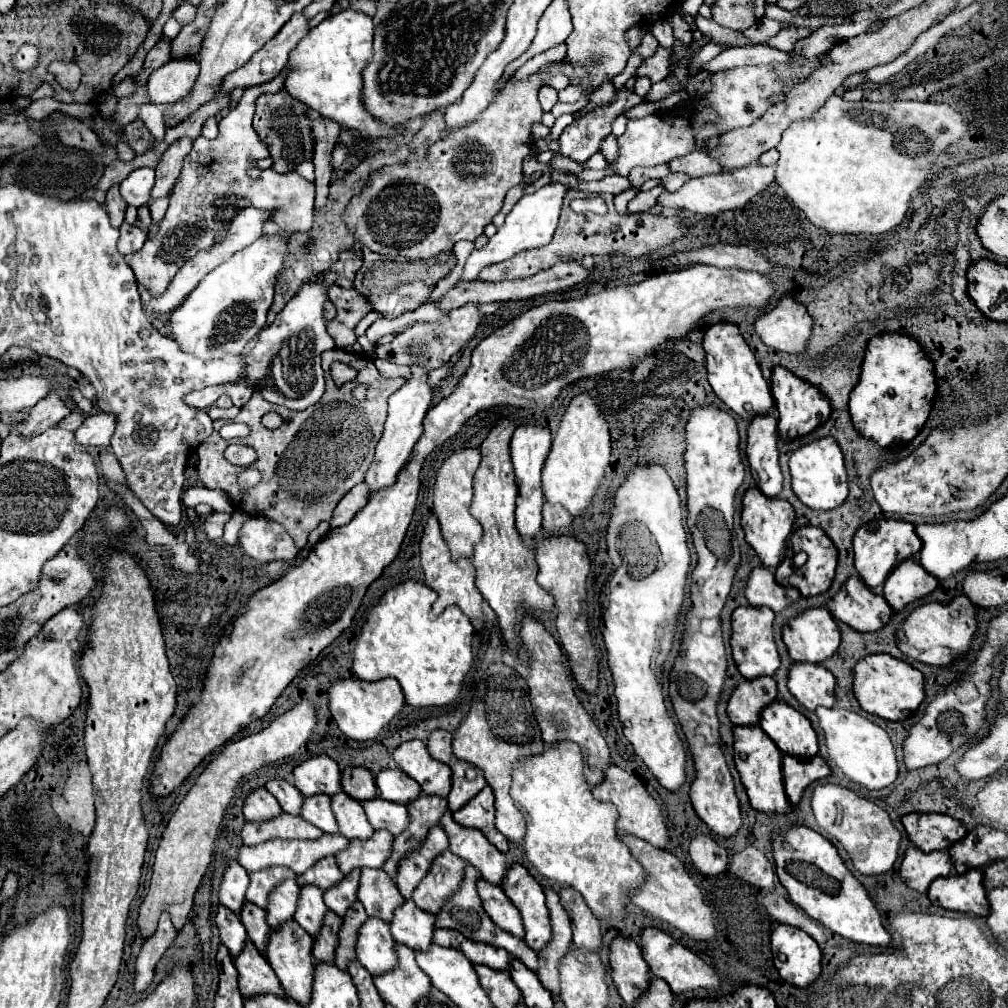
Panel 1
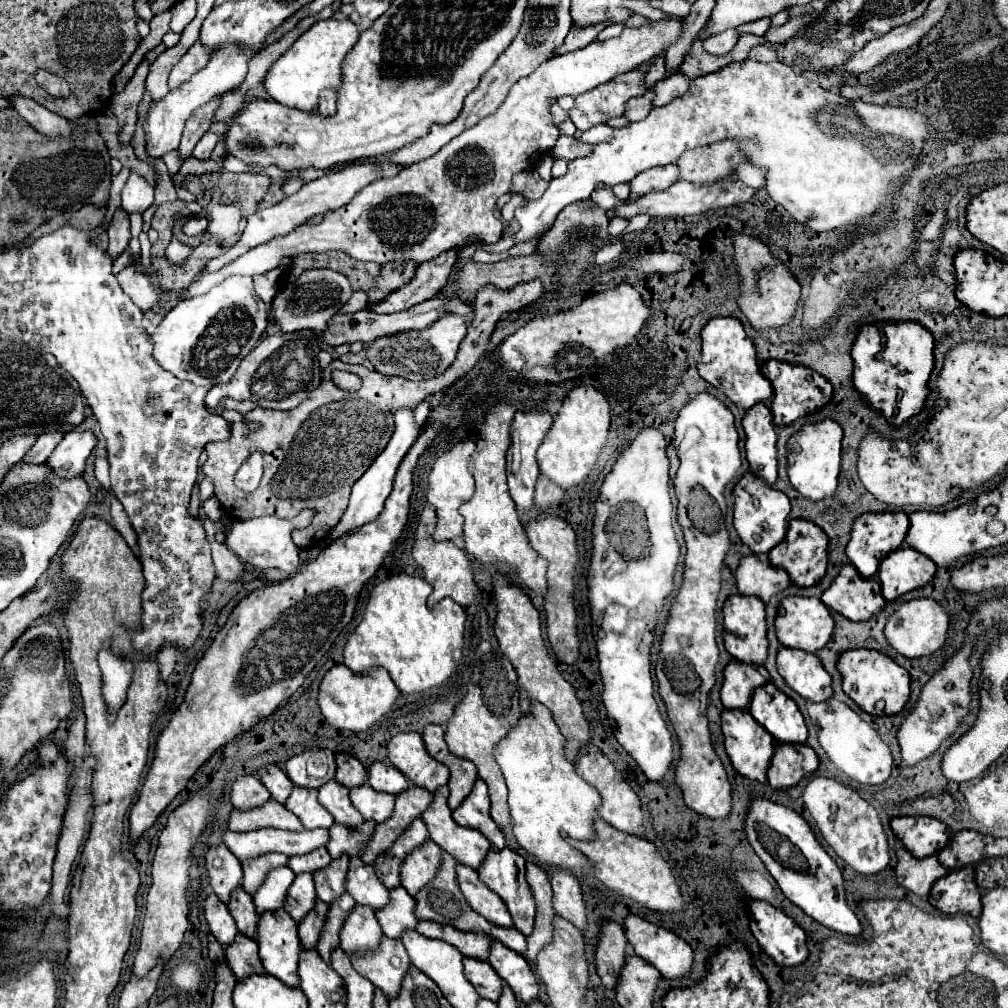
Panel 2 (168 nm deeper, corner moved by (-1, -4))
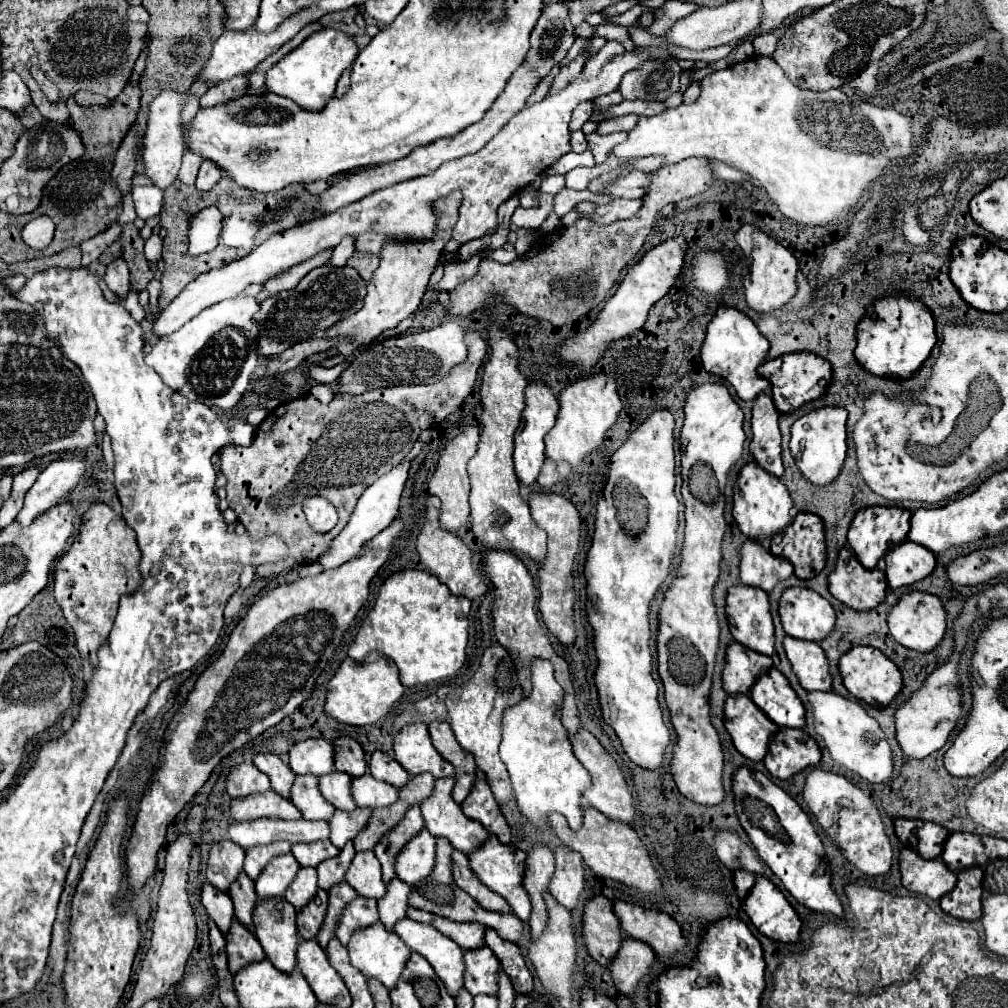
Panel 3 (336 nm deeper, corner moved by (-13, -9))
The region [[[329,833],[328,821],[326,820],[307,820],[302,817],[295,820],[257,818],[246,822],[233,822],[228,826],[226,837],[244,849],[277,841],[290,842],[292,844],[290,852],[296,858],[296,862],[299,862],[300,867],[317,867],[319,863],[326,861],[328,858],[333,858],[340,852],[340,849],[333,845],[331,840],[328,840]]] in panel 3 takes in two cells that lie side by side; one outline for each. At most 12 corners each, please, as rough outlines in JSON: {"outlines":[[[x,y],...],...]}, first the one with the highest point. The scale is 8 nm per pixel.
{"outlines":[[[326,820],[233,822],[228,839],[246,849],[329,838]],[[331,840],[295,843],[290,852],[300,867],[317,867],[339,854]]]}

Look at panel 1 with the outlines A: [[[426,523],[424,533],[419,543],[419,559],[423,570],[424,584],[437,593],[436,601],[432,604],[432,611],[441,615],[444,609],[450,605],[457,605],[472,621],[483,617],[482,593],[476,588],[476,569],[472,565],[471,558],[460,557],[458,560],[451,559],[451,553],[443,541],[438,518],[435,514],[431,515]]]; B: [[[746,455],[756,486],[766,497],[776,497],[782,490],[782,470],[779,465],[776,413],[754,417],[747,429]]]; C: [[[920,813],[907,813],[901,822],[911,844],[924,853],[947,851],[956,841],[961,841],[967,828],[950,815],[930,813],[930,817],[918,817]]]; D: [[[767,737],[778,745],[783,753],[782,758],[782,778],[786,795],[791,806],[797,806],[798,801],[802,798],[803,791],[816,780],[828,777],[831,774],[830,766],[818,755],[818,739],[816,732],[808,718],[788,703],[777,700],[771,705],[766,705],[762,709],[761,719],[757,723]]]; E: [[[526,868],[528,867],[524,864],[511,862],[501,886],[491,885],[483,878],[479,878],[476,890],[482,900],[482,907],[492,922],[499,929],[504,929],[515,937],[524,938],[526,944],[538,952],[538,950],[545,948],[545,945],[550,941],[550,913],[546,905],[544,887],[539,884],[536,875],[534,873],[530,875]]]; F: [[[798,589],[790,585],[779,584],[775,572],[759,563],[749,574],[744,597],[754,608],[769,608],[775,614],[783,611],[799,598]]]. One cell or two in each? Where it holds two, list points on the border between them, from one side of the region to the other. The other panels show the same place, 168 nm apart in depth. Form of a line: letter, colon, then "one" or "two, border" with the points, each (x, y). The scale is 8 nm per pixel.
A: one
B: one
C: one
D: two, border (783, 754), (805, 757), (817, 754)
E: two, border (501, 886), (501, 890), (521, 917), (524, 931), (523, 937)
F: one

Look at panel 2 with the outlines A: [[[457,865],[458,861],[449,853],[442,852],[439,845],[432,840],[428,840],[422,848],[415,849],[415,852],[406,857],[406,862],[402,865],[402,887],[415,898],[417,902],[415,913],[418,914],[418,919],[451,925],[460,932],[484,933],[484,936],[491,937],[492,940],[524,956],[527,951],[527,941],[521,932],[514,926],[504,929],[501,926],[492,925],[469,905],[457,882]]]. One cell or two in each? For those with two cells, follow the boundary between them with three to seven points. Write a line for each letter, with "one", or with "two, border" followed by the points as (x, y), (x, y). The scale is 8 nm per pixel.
A: two, border (442, 852), (437, 875), (415, 897)

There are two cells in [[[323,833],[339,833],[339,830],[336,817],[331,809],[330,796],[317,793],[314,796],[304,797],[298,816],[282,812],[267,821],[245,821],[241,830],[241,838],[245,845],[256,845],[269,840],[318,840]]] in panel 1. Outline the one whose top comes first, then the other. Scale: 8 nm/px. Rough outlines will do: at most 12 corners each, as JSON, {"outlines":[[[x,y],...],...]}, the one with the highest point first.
{"outlines":[[[325,793],[304,797],[300,817],[323,833],[339,833]],[[282,812],[245,821],[245,845],[269,840],[318,840],[323,831],[300,815]]]}

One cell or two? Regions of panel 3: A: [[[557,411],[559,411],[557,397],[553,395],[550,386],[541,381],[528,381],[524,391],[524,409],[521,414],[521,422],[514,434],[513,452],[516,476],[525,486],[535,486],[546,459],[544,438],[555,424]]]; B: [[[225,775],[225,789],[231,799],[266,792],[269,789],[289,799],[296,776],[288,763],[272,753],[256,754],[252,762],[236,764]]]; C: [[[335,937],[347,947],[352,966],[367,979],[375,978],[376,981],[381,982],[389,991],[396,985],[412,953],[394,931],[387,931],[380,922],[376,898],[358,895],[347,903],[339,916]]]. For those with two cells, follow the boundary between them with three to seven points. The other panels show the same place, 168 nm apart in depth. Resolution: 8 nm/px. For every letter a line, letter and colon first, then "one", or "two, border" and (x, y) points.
A: one
B: two, border (251, 763), (265, 774), (271, 788)
C: two, border (379, 921), (359, 927), (350, 936), (346, 946)

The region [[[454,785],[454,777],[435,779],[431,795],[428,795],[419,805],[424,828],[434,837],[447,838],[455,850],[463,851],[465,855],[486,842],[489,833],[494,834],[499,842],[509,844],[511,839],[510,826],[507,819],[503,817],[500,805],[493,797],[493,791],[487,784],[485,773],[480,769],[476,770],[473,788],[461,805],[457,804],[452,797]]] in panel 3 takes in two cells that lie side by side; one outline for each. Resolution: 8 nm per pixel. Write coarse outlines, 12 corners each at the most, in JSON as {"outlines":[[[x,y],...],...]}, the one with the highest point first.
{"outlines":[[[485,773],[476,779],[463,814],[481,822],[499,842],[509,844],[511,830],[493,797]],[[454,777],[435,779],[419,805],[424,828],[468,855],[490,832],[452,797]]]}

